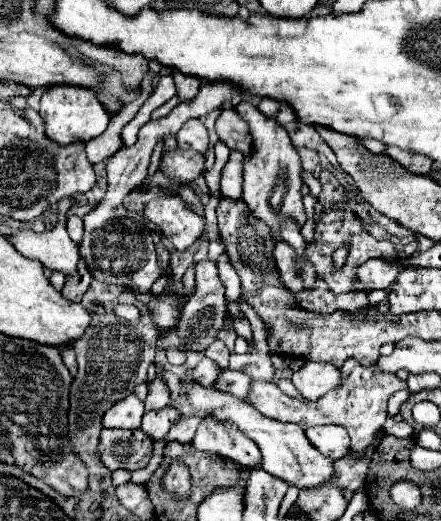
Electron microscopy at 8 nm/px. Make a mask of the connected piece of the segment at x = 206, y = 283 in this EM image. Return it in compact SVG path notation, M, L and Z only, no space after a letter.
M210 258L200 260L196 264L196 288L192 298L184 306L184 314L180 316L180 326L176 328L176 334L184 346L186 352L190 354L204 354L204 350L216 340L218 332L224 328L224 284L220 282L216 262Z

